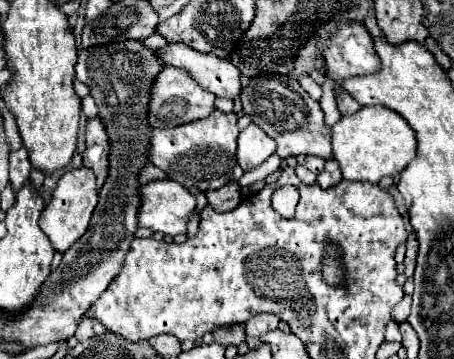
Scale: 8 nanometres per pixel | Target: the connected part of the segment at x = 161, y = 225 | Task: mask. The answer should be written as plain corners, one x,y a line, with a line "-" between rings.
172,179
150,181
140,187
138,227
164,235
186,233
186,223
196,207
196,197

